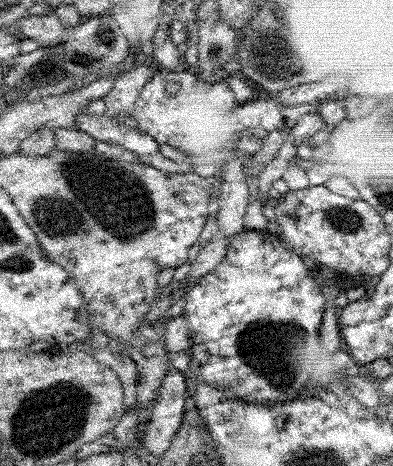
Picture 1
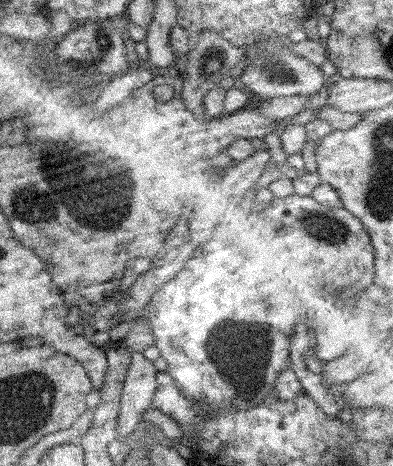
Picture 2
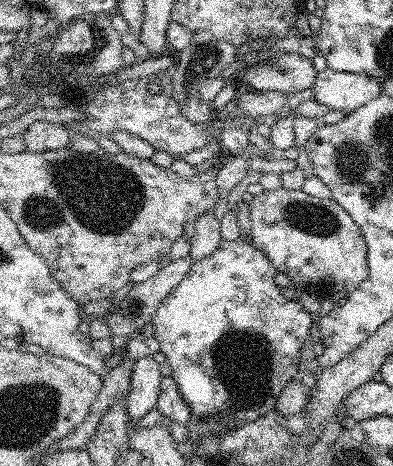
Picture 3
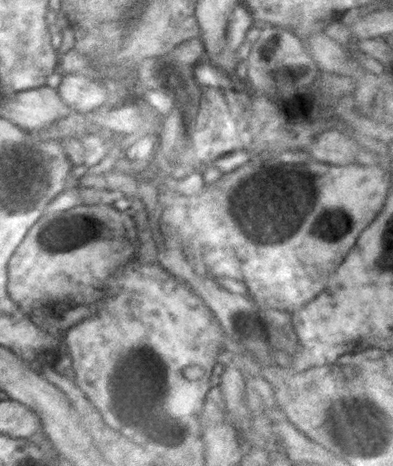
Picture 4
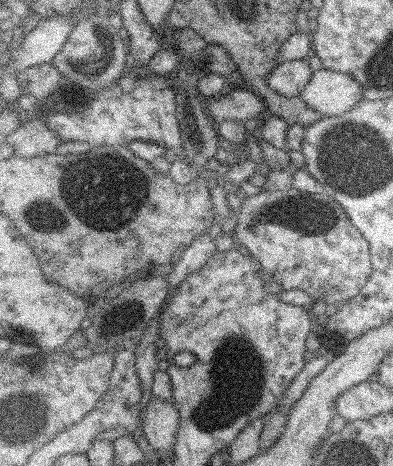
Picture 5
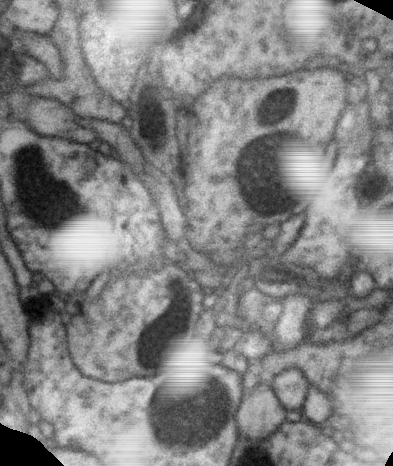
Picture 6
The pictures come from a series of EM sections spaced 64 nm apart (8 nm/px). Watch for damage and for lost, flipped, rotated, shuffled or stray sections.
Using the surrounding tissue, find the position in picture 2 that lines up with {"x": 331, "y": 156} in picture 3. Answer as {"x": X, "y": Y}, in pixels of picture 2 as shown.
{"x": 338, "y": 162}

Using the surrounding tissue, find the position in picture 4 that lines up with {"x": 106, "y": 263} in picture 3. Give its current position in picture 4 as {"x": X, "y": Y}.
{"x": 270, "y": 275}

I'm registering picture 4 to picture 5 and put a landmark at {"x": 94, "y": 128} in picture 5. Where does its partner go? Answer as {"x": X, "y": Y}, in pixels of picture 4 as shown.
{"x": 278, "y": 140}

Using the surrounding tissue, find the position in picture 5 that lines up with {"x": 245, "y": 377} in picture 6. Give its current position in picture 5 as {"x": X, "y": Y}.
{"x": 301, "y": 124}

